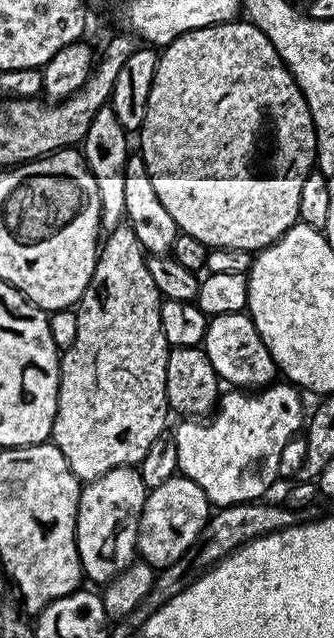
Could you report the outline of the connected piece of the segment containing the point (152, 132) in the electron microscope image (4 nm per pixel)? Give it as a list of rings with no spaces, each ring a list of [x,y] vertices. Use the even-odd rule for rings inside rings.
[[[247,19],[227,21],[214,27],[202,27],[198,31],[190,31],[169,45],[163,46],[162,52],[156,59],[154,83],[150,87],[150,99],[146,103],[146,119],[144,126],[138,131],[140,137],[139,156],[146,163],[146,171],[150,175],[150,183],[154,183],[154,191],[161,201],[162,207],[170,211],[177,230],[186,235],[194,235],[198,243],[208,246],[209,250],[220,248],[242,248],[255,254],[267,245],[272,245],[290,227],[300,220],[298,199],[302,199],[302,183],[314,171],[316,160],[316,128],[310,115],[310,107],[293,79],[292,72],[282,63],[278,51],[274,51],[274,43],[258,31],[258,27]]]

